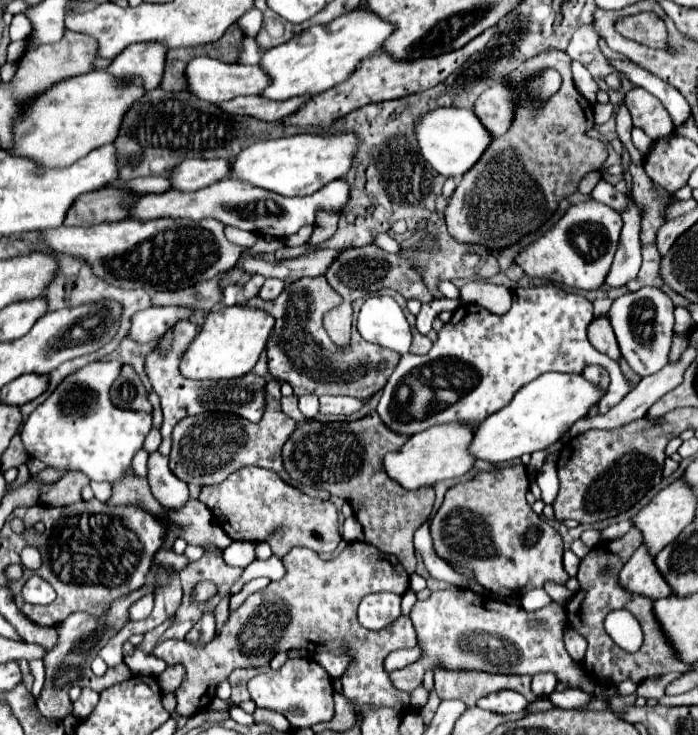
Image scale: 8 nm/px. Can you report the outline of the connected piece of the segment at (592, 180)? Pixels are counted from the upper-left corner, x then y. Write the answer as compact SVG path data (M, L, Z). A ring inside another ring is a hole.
M594 171L594 173L588 173L582 181L580 181L580 185L578 185L578 191L580 193L584 193L584 195L590 195L592 193L592 189L596 187L596 183L602 179L602 175L600 175L600 171Z

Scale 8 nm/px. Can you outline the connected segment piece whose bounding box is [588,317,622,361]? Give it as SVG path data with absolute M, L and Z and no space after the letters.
M598 317L590 323L588 327L588 339L590 343L604 355L608 355L614 361L620 361L620 351L618 351L618 343L614 339L614 331L610 327L610 321L606 317Z

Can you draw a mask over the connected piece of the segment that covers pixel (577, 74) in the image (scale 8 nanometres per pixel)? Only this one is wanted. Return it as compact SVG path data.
M572 61L572 75L574 75L574 83L578 85L578 91L580 91L590 103L594 103L594 101L596 101L598 85L594 83L592 75L588 73L588 69L586 69L580 61Z

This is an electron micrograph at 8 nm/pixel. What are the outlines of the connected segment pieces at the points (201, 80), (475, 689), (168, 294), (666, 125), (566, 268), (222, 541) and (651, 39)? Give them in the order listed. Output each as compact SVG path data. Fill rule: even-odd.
M196 57L186 67L186 91L202 101L216 103L228 101L238 95L260 95L262 89L270 83L270 77L260 69L260 65L240 65L240 63L222 63L210 57Z
M434 671L434 689L436 695L444 699L460 699L466 707L474 707L480 697L486 693L510 689L522 693L530 703L536 699L530 691L530 677L518 675L486 675L478 671Z
M222 275L218 279L210 279L206 283L198 283L194 287L186 287L182 291L162 291L152 297L154 307L188 307L188 309L202 309L202 311L212 311L214 305L222 299L222 289L218 287Z
M640 87L630 89L626 93L624 103L632 115L634 125L640 127L650 139L658 139L658 137L674 131L674 123L668 115L666 107L662 105L660 99L656 99L646 89L640 89Z
M596 199L576 203L568 207L568 211L548 233L518 253L514 257L514 265L520 265L530 277L562 283L576 289L598 289L608 277L622 225L624 223L618 211Z
M190 499L186 503L186 507L182 511L178 511L178 513L168 511L168 517L170 517L170 521L178 523L184 529L182 539L186 539L190 545L208 545L208 543L212 543L212 545L216 545L220 549L226 549L228 543L232 541L222 531L222 527L210 523L212 513L198 499Z
M638 13L638 15L628 15L622 17L614 23L616 31L624 35L626 39L632 39L636 43L642 43L652 49L664 49L670 51L668 43L668 29L664 21L656 13Z

